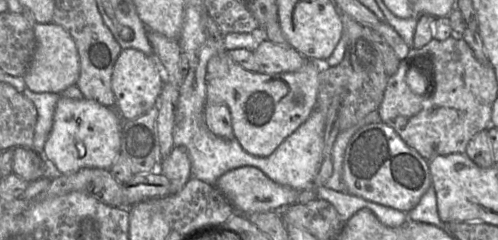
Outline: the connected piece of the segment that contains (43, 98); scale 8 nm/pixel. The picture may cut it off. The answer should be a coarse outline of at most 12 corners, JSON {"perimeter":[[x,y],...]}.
{"perimeter":[[21,93],[37,109],[38,122],[30,149],[42,154],[61,95]]}

